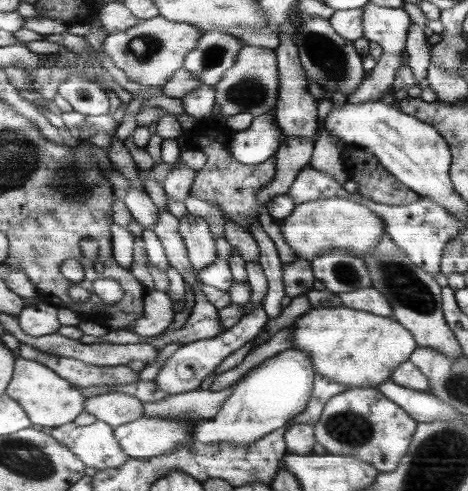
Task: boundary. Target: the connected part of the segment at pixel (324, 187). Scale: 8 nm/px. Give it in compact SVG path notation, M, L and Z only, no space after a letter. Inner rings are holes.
M309 165L298 173L287 194L293 198L296 205L319 198L350 196L350 193L340 186L333 176Z

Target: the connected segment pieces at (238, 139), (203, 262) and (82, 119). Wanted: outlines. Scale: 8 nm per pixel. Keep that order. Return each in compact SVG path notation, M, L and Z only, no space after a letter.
M274 115L253 117L246 130L231 136L231 151L234 160L242 164L258 164L268 160L279 149L281 128Z
M191 213L183 216L180 232L188 245L191 262L198 272L208 268L220 258L217 238L211 224L203 216Z
M74 110L72 112L64 112L62 117L71 134L82 140L88 140L92 135L99 132L115 134L119 129L118 122L114 119L112 112L100 116L92 116Z

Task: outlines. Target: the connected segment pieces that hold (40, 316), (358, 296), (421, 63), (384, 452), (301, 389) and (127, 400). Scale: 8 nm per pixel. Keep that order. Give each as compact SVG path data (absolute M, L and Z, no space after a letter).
M51 300L27 307L19 318L24 332L32 336L46 336L58 332L62 328L62 322L58 320L58 309L58 302Z
M364 288L354 290L352 292L337 293L342 301L342 305L356 309L364 310L378 316L393 318L392 307L388 303L388 299L374 288Z
M411 23L407 36L406 52L408 53L408 66L413 70L415 79L419 82L427 78L427 70L430 62L431 51L434 46L428 42L421 25Z
M352 387L327 402L320 419L313 424L313 431L315 442L322 444L328 453L356 457L387 473L394 471L410 450L418 423L378 388Z
M290 348L255 366L234 386L232 396L221 413L209 421L200 422L193 430L193 440L205 443L237 442L250 444L269 432L282 428L300 414L313 392L315 370L305 350Z
M106 393L87 399L85 411L119 427L145 417L145 402L128 393Z

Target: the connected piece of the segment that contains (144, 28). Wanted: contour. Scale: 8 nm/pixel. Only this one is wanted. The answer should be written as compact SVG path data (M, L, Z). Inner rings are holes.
M157 16L150 20L143 19L138 26L127 30L126 32L118 31L106 38L106 54L110 55L115 61L116 66L123 68L129 77L141 82L146 86L164 86L170 79L174 78L176 72L181 68L185 68L185 62L188 54L200 44L200 40L204 38L204 29L198 28L192 23L176 22L168 20L165 16Z

